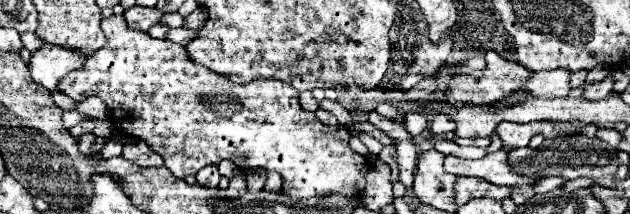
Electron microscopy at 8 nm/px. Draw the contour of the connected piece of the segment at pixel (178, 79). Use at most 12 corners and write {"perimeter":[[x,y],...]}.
{"perimeter":[[102,18],[64,76],[176,178],[230,160],[292,198],[358,198],[370,164],[306,112],[220,120],[226,76]]}

